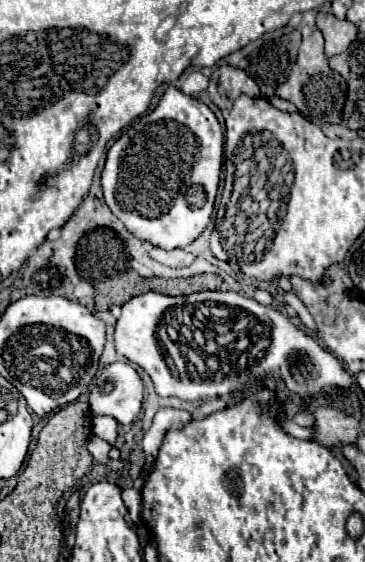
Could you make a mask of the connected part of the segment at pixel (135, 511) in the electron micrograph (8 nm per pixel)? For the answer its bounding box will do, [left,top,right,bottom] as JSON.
[123,487,141,523]

